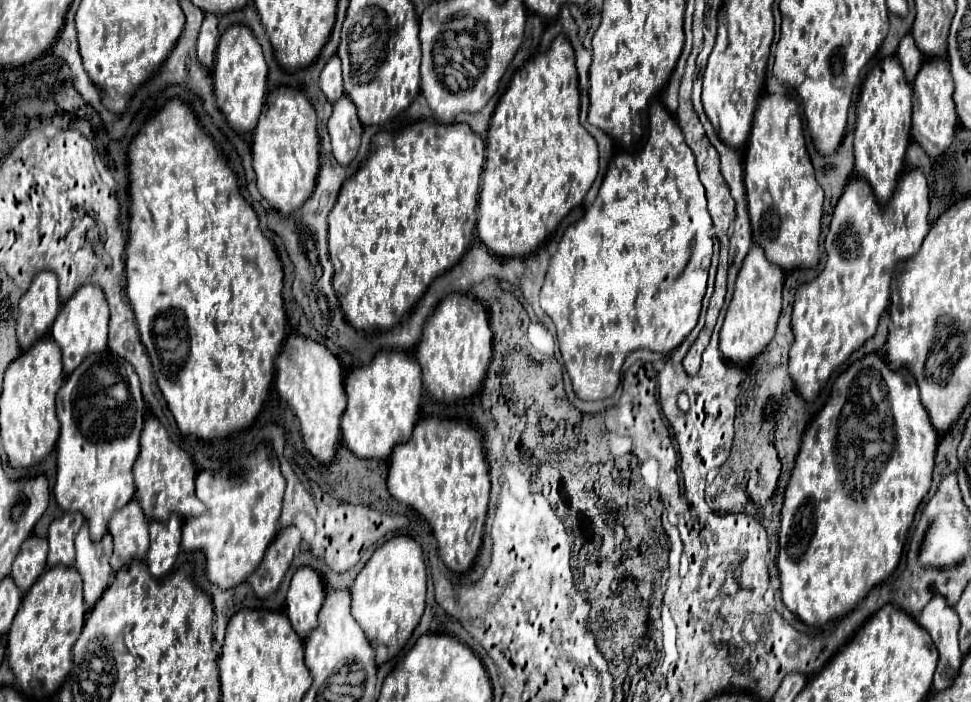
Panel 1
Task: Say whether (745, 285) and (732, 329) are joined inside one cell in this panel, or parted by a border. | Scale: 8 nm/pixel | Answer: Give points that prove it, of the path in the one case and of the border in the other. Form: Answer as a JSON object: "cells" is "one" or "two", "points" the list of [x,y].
{"cells":"one","points":[[743,324]]}

